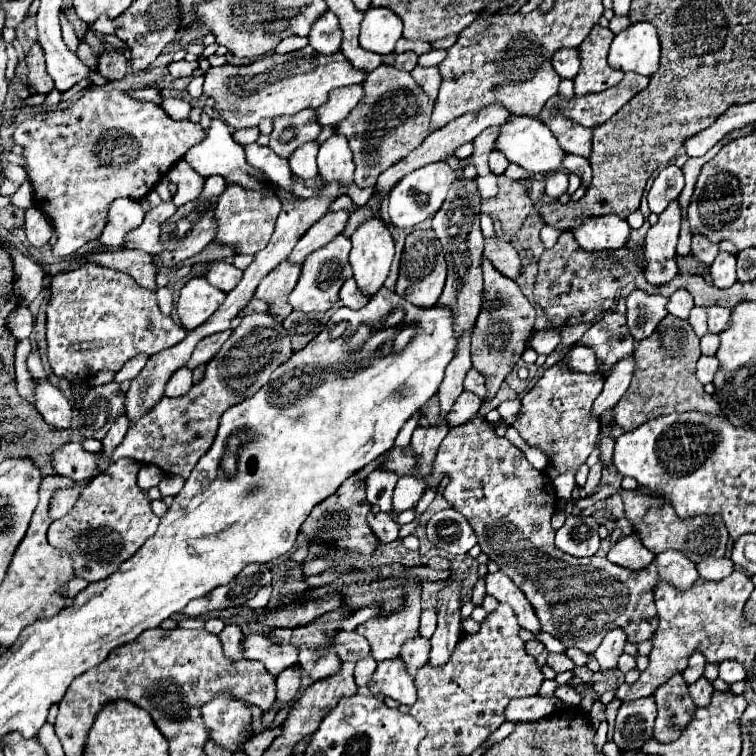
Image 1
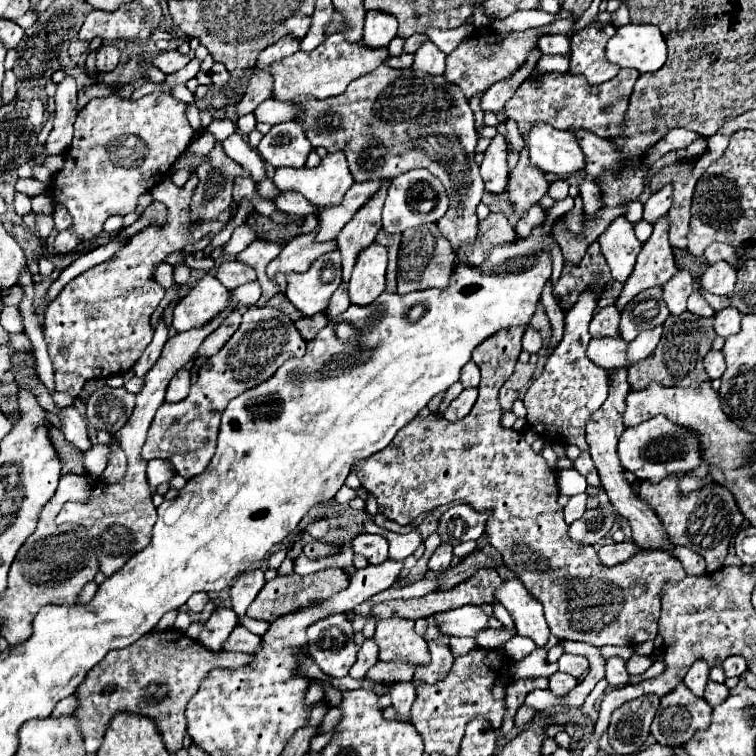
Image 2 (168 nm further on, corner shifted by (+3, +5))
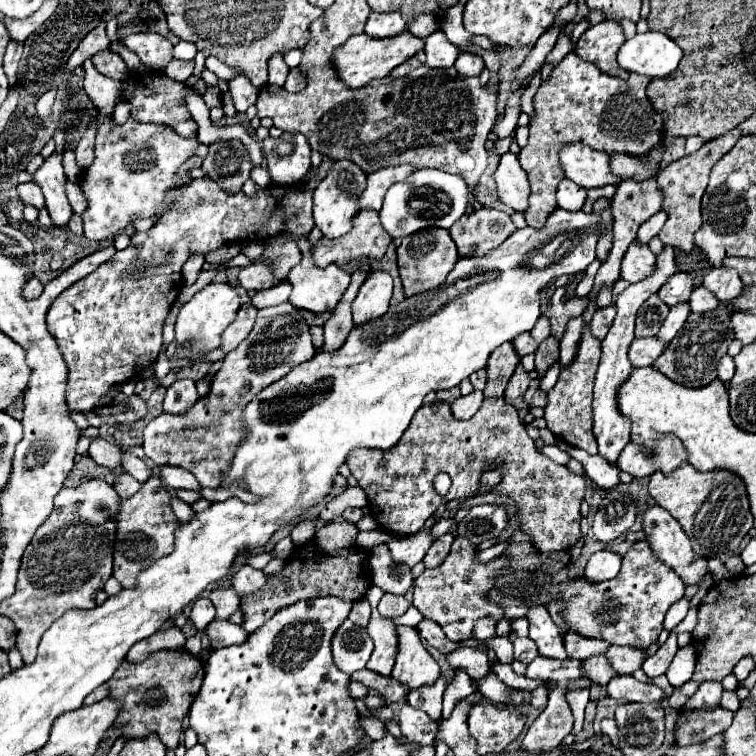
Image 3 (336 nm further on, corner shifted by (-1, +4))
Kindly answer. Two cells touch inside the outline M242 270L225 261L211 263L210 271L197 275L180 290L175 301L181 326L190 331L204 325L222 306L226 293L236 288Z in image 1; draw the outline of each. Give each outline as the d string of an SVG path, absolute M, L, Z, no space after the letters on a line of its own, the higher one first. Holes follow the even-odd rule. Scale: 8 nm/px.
M225 261L211 263L210 271L204 273L207 282L218 290L228 293L236 288L243 276L242 270Z
M197 275L180 290L175 301L181 326L190 331L204 325L222 306L226 293L207 282L205 275Z

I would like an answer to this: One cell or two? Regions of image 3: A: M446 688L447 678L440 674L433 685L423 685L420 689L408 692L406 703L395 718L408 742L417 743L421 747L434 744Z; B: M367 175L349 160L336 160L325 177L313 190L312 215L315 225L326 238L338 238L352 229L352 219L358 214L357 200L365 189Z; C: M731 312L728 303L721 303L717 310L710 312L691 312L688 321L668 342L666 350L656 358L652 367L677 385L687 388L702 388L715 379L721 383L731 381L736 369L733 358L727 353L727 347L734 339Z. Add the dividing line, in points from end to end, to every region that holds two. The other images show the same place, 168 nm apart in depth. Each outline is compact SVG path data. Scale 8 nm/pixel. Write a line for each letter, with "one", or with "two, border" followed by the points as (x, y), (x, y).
A: two, border (406, 703), (421, 709), (436, 721)
B: one
C: two, border (727, 354), (716, 363), (717, 378)

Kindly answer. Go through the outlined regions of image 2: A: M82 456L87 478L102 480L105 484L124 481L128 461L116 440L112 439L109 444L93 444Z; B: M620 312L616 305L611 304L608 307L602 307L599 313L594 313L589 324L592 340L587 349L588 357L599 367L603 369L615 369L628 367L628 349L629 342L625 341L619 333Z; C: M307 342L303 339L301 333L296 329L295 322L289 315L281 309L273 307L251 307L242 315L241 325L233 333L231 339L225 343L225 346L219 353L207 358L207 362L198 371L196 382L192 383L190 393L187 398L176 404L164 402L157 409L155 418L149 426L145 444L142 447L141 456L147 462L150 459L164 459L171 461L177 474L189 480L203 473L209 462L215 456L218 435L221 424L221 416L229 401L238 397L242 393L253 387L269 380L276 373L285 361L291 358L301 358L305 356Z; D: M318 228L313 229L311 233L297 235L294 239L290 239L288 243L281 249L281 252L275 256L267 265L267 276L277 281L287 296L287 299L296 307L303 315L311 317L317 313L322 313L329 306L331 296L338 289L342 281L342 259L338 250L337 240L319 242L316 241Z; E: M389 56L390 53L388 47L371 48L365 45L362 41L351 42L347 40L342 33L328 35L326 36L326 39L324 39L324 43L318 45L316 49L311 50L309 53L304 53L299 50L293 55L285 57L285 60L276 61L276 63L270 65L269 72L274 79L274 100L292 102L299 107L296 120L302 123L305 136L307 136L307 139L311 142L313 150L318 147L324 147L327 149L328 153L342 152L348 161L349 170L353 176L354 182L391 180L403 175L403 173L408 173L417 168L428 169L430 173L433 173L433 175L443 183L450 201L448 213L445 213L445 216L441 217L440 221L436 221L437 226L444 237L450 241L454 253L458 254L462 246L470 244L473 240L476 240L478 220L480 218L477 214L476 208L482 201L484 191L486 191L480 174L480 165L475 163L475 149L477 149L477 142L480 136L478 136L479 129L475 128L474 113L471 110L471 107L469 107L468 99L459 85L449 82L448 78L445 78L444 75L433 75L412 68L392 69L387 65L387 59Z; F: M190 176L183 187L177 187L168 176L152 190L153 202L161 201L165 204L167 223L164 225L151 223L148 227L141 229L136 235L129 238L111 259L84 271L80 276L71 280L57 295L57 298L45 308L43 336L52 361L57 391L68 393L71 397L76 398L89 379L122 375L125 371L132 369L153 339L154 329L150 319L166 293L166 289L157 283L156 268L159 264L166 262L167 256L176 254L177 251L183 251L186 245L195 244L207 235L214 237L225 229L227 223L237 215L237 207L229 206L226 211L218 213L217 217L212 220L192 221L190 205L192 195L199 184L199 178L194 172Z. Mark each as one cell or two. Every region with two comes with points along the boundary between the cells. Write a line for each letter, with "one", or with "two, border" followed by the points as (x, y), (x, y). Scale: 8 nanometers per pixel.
A: two, border (108, 444), (110, 458), (99, 477), (100, 479)
B: two, border (619, 336), (605, 336), (592, 338)
C: one
D: two, border (337, 250), (319, 256), (304, 271), (288, 271), (285, 274), (286, 284), (283, 291)
E: two, border (386, 62), (354, 79), (339, 94), (322, 99), (312, 95), (297, 95), (292, 101)
F: one

